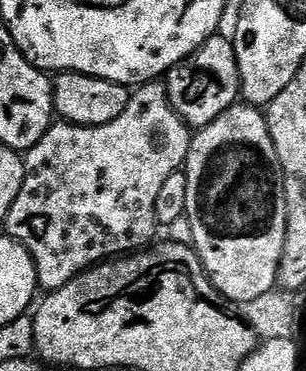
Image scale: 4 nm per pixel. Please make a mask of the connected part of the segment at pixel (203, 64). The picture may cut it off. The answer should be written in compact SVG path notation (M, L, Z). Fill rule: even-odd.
M214 35L207 38L193 53L191 63L182 63L170 69L163 85L173 112L193 131L202 129L204 125L210 125L219 115L223 115L223 111L232 109L239 101L240 81L234 63L233 43L228 36L221 36Z

